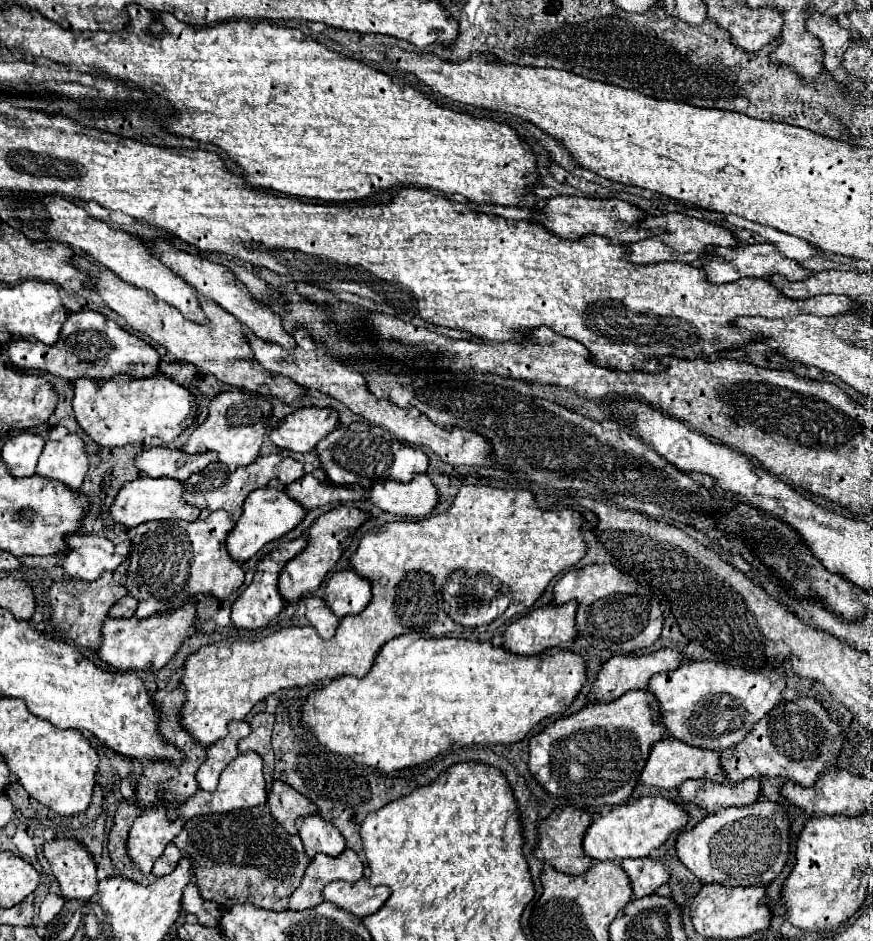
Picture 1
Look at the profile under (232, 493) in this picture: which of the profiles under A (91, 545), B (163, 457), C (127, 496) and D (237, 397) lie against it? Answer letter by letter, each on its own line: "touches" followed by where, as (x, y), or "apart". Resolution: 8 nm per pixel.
A: apart
B: touches (201, 470)
C: touches (184, 498)
D: touches (233, 469)

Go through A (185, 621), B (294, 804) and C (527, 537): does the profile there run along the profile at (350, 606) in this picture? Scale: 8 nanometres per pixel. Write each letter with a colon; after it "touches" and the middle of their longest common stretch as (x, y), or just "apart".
A: apart
B: apart
C: touches (371, 592)

